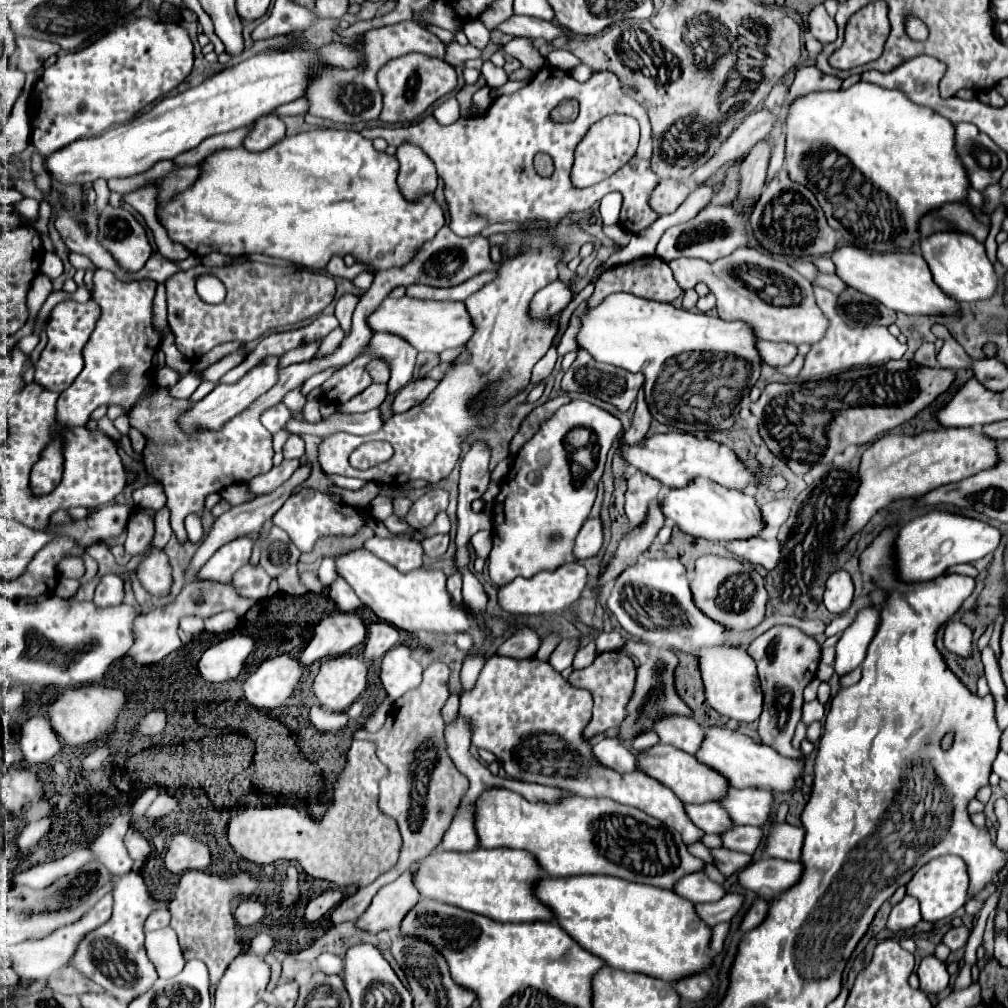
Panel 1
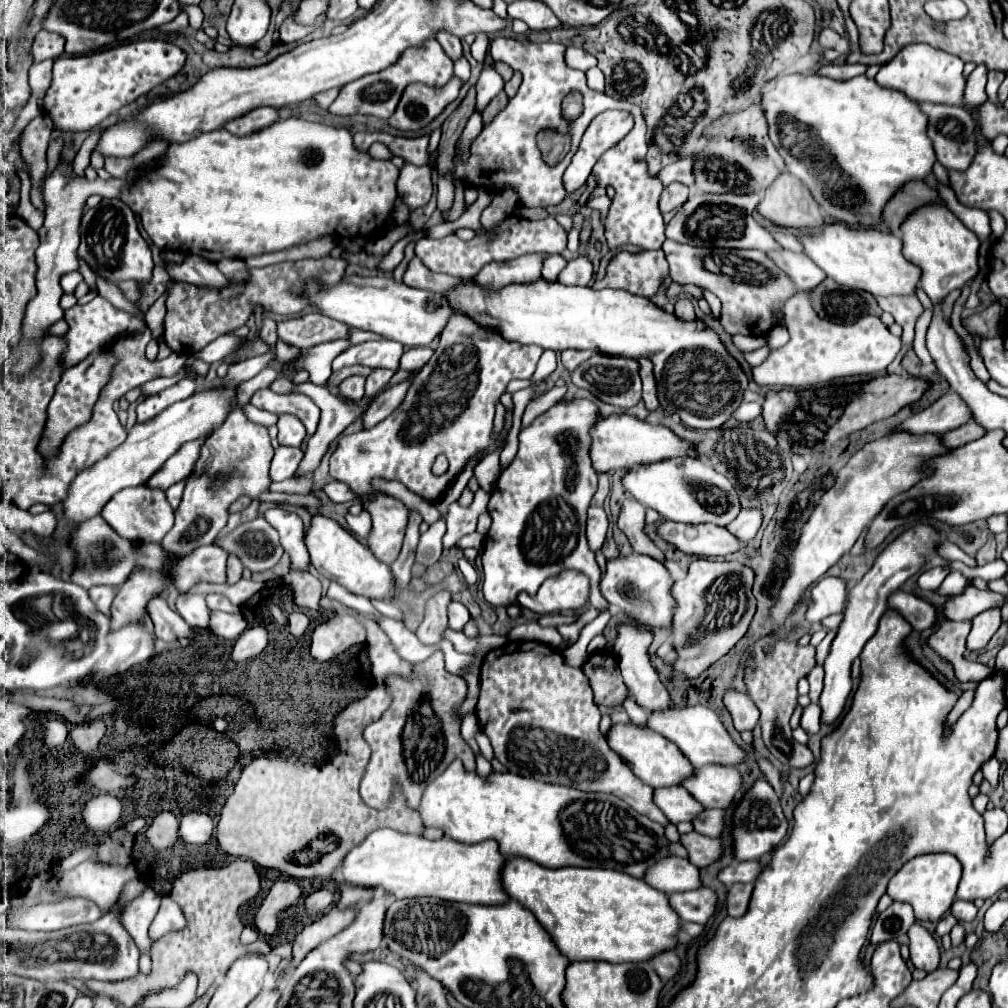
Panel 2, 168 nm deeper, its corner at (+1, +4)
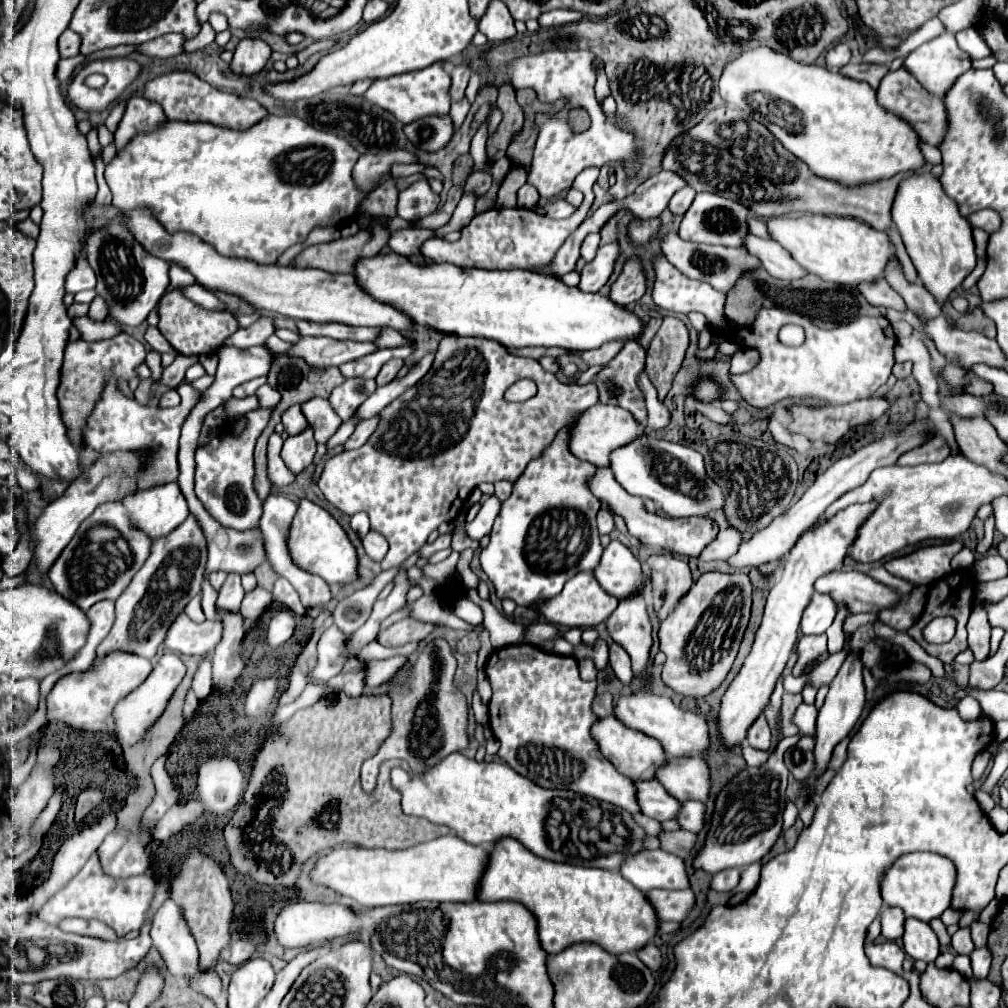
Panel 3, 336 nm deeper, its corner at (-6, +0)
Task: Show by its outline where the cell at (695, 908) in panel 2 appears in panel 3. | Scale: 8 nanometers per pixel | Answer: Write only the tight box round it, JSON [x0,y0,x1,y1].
[646,890,696,922]

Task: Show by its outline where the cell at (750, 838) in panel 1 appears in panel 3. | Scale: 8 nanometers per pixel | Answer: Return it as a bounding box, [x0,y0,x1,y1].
[678,802,706,834]

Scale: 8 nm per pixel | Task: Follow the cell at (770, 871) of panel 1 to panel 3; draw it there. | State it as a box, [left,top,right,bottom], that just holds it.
[712,868,740,892]

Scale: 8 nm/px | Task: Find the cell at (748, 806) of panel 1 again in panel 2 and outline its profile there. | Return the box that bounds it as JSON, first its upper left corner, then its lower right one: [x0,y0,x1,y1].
[681,764,741,808]

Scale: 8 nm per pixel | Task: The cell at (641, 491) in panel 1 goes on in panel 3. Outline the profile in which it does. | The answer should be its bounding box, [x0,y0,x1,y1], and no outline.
[648,554,692,620]

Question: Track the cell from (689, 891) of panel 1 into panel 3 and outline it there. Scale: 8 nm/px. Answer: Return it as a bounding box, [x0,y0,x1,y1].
[620,850,690,892]

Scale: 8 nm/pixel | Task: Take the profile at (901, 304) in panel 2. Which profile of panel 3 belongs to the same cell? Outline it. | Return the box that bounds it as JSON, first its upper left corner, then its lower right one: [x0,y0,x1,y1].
[860,280,906,312]

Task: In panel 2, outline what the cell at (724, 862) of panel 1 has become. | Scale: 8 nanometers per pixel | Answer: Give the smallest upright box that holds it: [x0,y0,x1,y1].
[679,832,723,868]

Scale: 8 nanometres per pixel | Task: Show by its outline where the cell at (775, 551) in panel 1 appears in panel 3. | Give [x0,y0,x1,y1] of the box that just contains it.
[590,468,720,558]

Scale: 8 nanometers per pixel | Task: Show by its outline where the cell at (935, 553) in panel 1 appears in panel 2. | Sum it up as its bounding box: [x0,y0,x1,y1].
[819,526,937,724]

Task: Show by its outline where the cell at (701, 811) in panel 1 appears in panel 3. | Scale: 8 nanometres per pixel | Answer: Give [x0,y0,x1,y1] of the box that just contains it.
[634,780,682,822]

